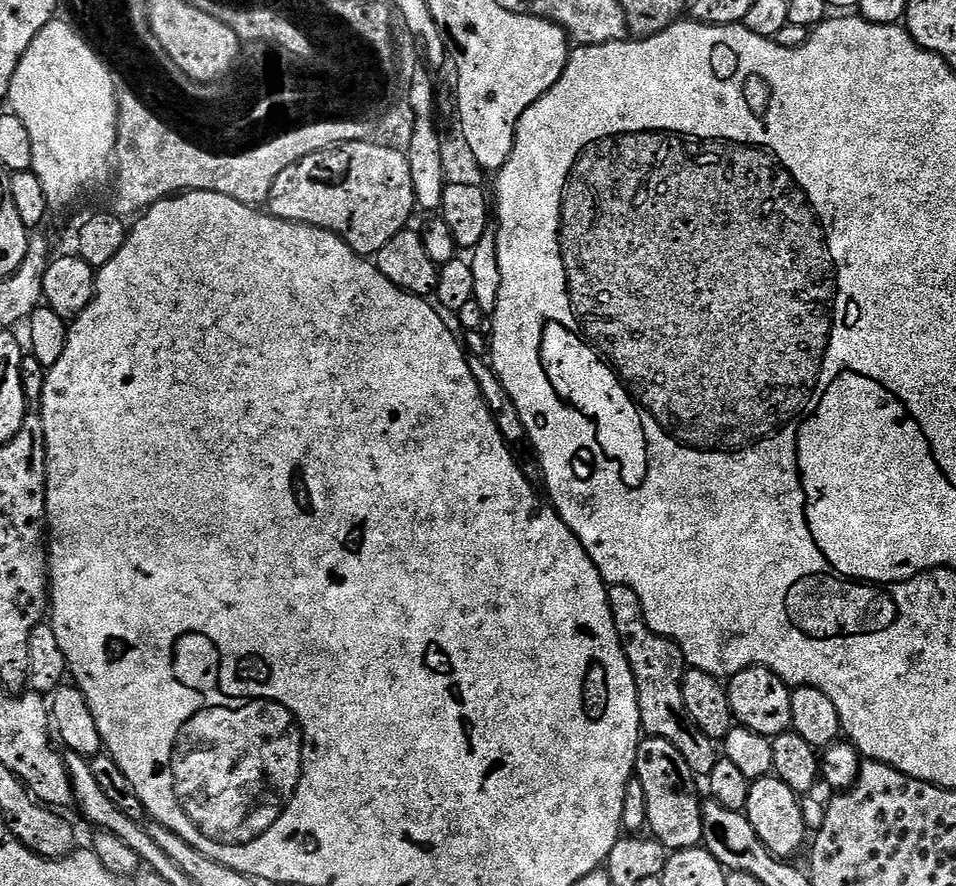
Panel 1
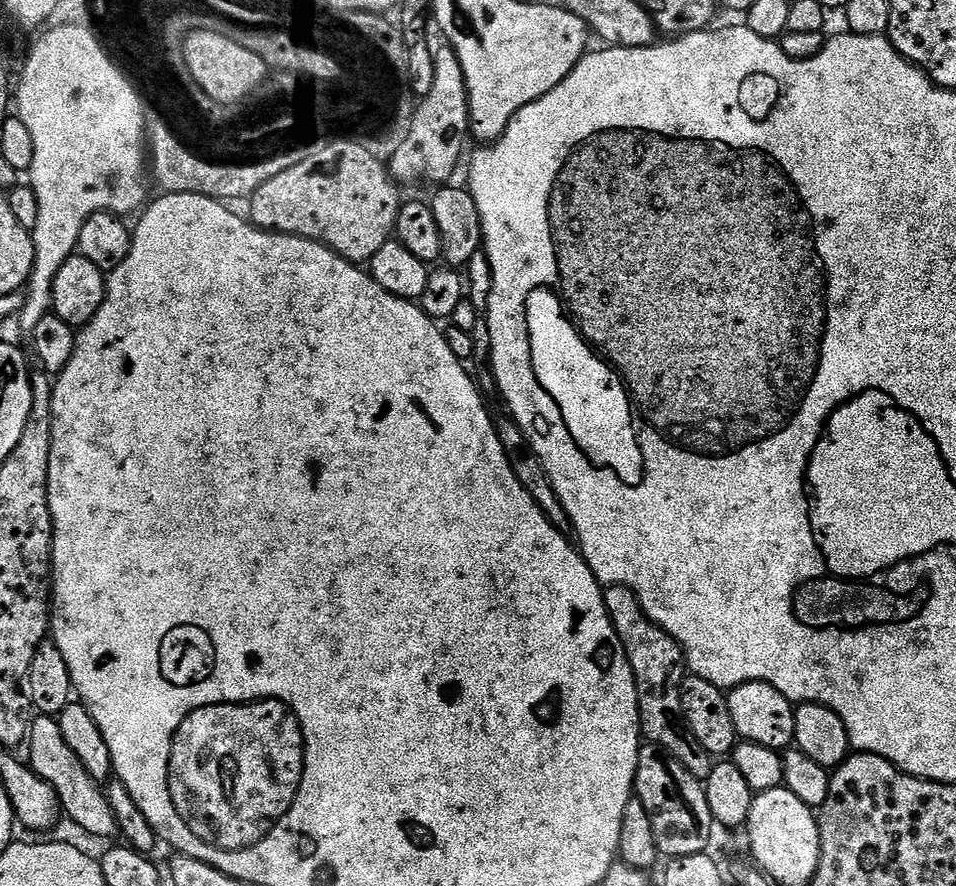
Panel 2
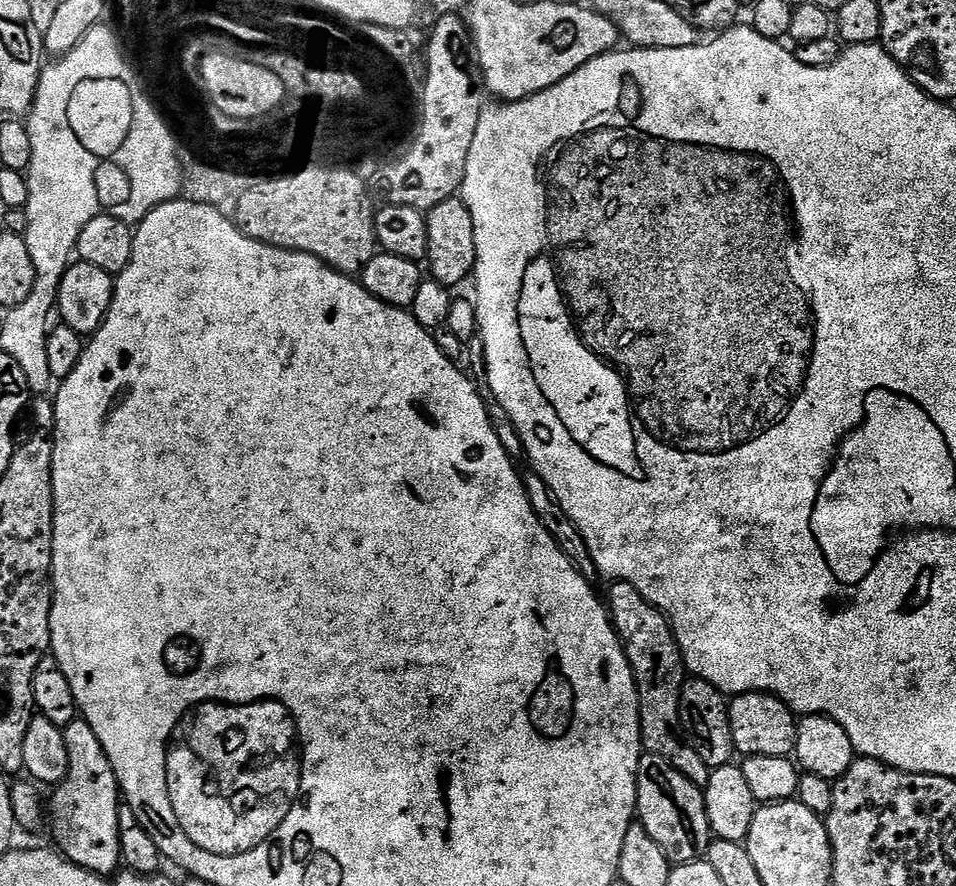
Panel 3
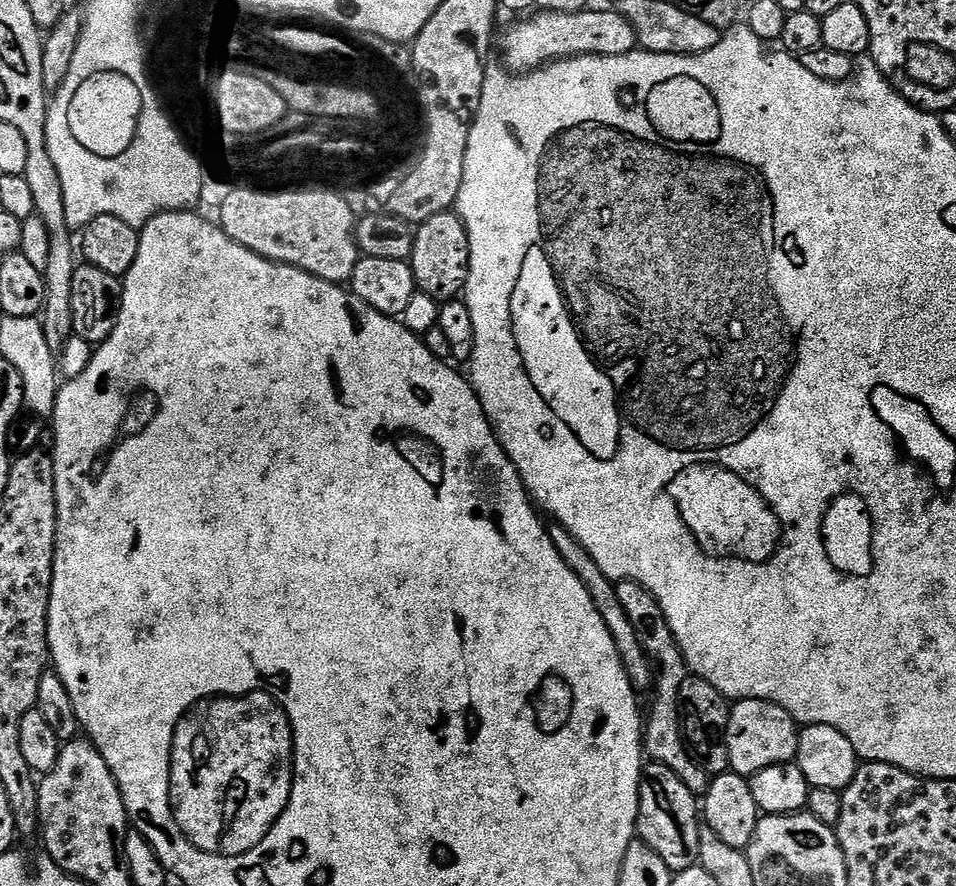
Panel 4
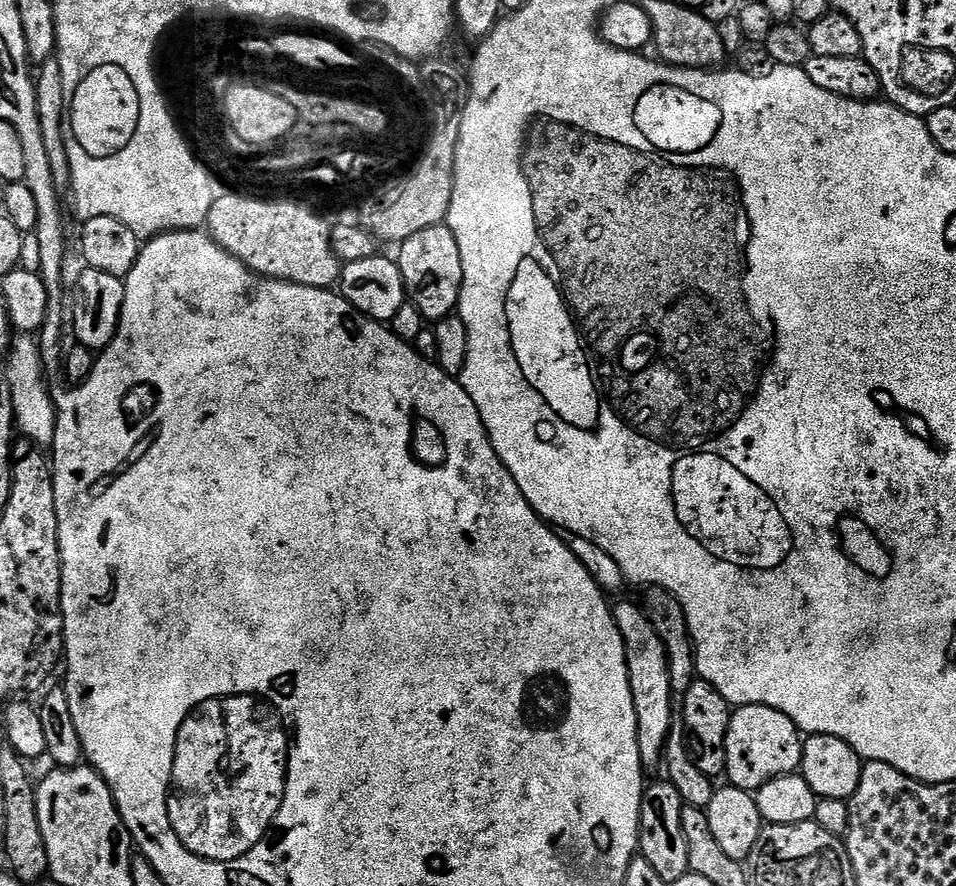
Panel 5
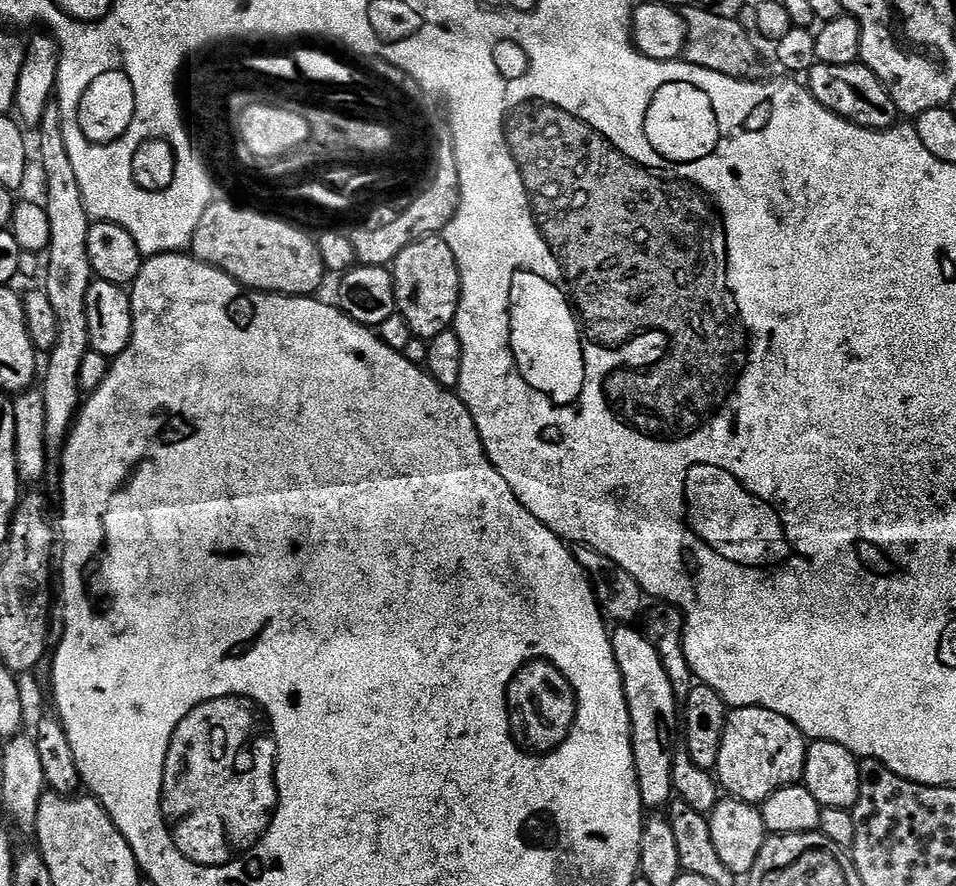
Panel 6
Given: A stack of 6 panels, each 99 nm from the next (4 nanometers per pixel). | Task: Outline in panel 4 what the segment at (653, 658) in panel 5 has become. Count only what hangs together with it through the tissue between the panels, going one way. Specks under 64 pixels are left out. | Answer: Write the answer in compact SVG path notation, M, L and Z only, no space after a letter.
M552 522L547 525L547 529L556 549L562 554L562 558L582 578L584 585L590 590L590 594L594 598L594 602L614 638L614 642L618 646L618 652L624 660L624 668L628 671L632 687L640 694L644 694L647 688L649 691L654 684L652 662L648 658L648 653L644 651L644 641L641 633L636 625L632 623L632 617L629 616L627 608L624 607L624 601L617 585L610 578L606 578L606 574L602 574L602 566L598 566L598 562L594 562L592 555L578 542L578 538L574 538L572 532L565 530L563 524Z

